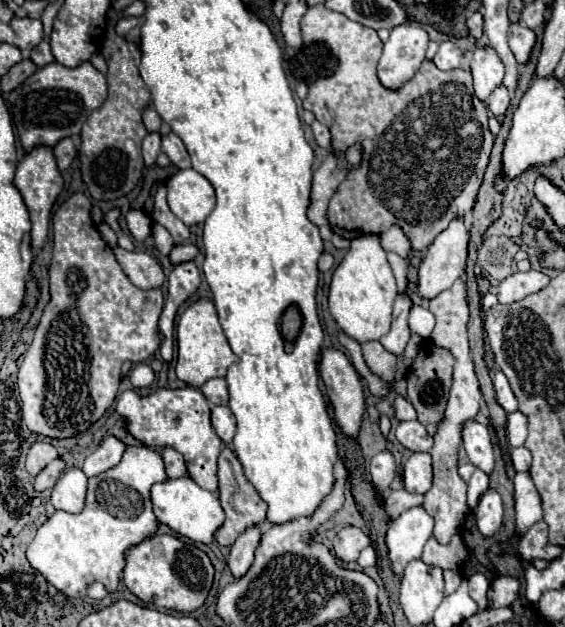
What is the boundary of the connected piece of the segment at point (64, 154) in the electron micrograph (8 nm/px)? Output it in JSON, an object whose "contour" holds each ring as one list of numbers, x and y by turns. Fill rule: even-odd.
{"contour":[[67,137,67,139,61,139,55,147,53,147,53,151,55,151,55,157,57,157,57,165,59,165,59,169,67,169,69,165,71,165,71,161,73,161,73,157,75,157,75,145,73,145,73,141]]}

